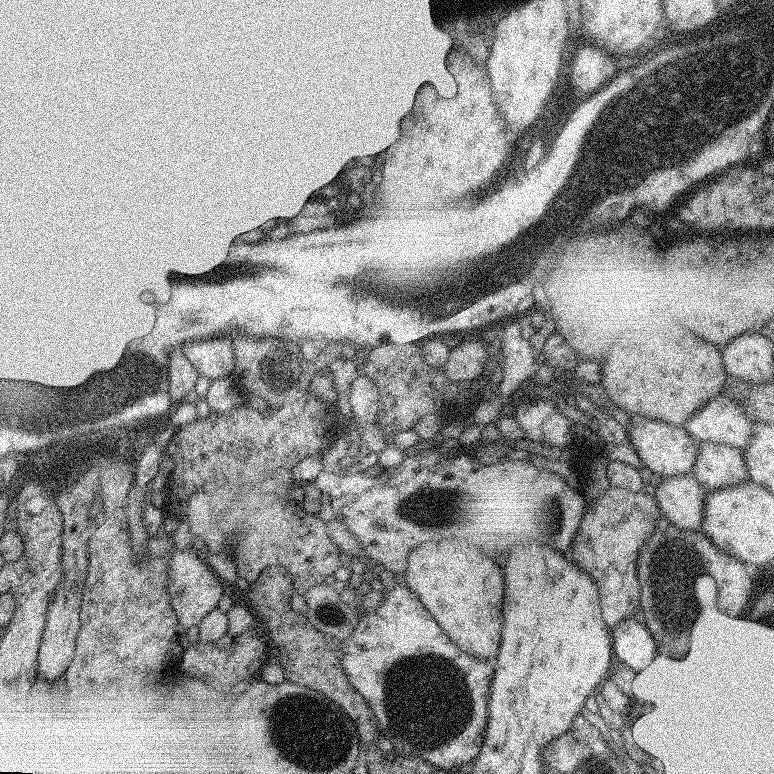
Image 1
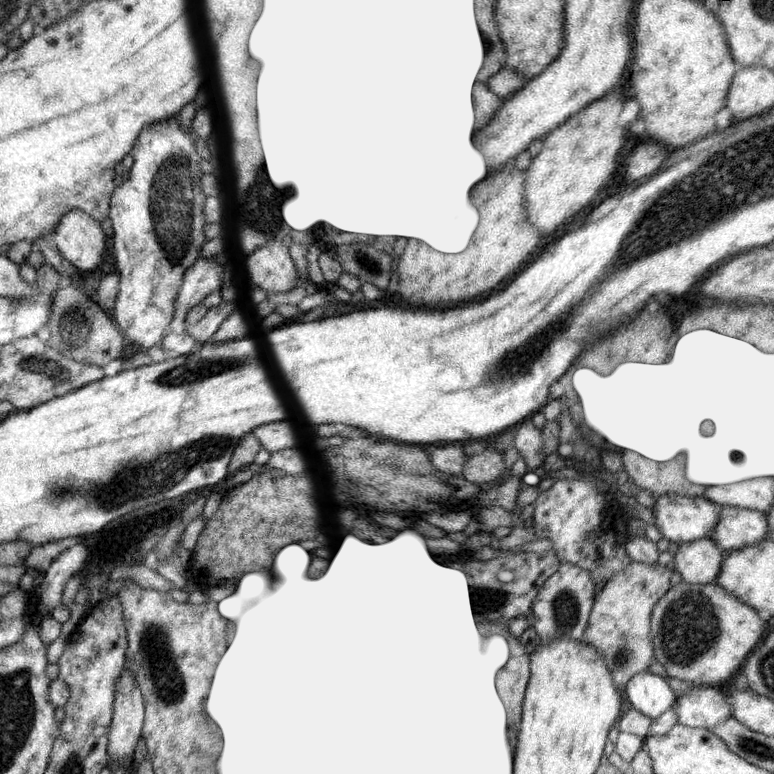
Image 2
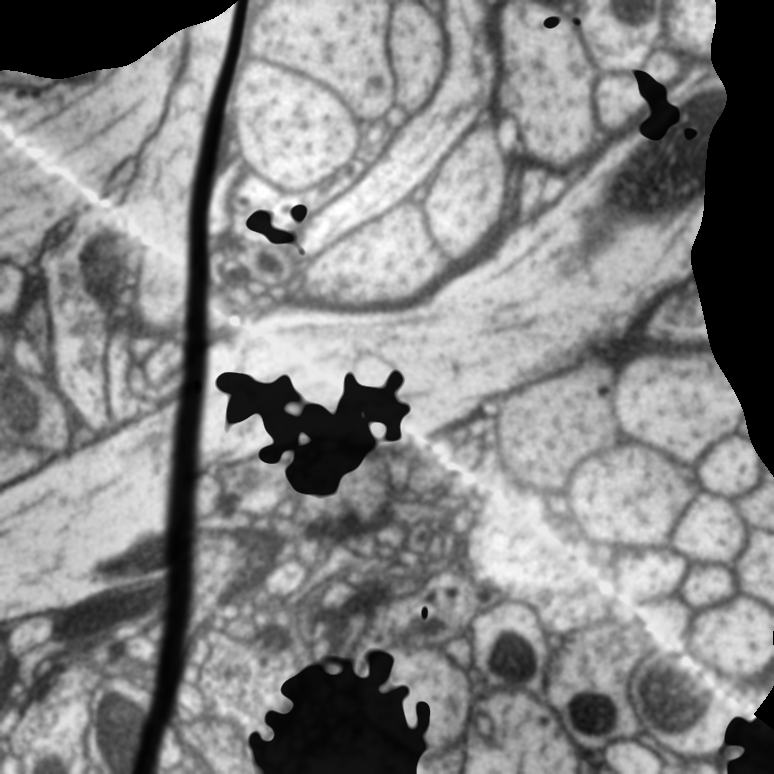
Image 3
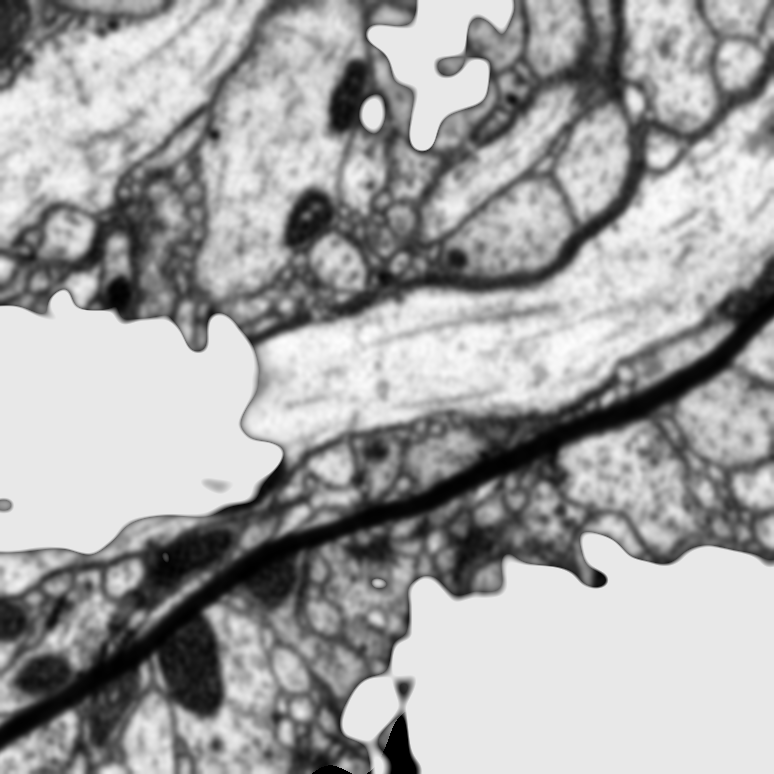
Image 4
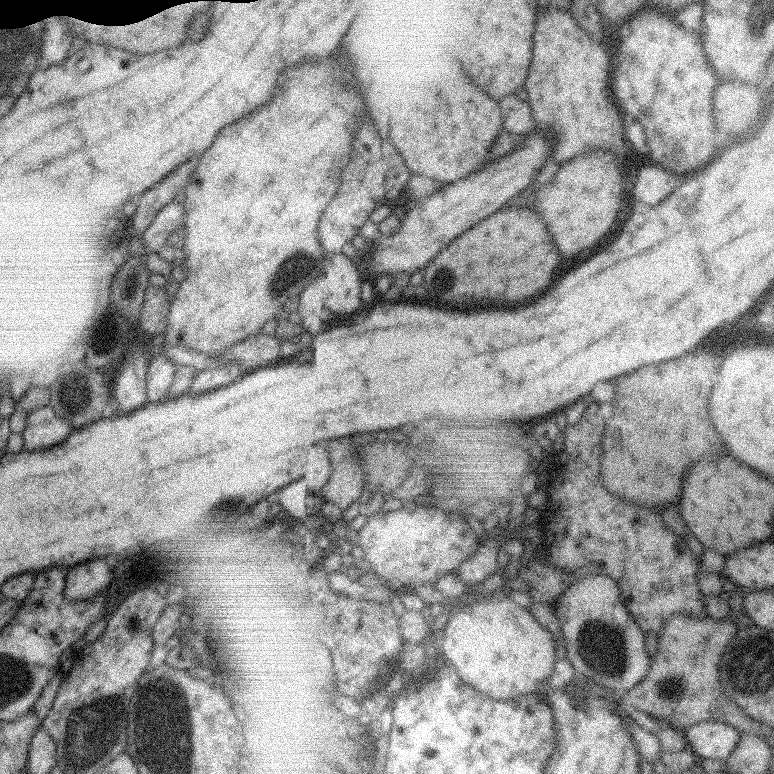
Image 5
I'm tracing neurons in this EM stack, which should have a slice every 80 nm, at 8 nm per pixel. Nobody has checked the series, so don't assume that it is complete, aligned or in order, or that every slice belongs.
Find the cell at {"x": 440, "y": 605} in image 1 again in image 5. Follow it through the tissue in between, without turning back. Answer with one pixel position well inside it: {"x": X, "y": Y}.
{"x": 503, "y": 650}

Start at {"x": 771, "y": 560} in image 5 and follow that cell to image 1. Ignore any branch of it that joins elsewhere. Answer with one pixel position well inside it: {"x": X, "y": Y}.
{"x": 668, "y": 450}

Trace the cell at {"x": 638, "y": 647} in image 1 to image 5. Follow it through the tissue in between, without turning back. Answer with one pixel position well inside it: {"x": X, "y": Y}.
{"x": 709, "y": 740}

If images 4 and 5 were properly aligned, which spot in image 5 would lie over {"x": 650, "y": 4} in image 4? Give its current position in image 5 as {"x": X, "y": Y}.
{"x": 657, "y": 37}

